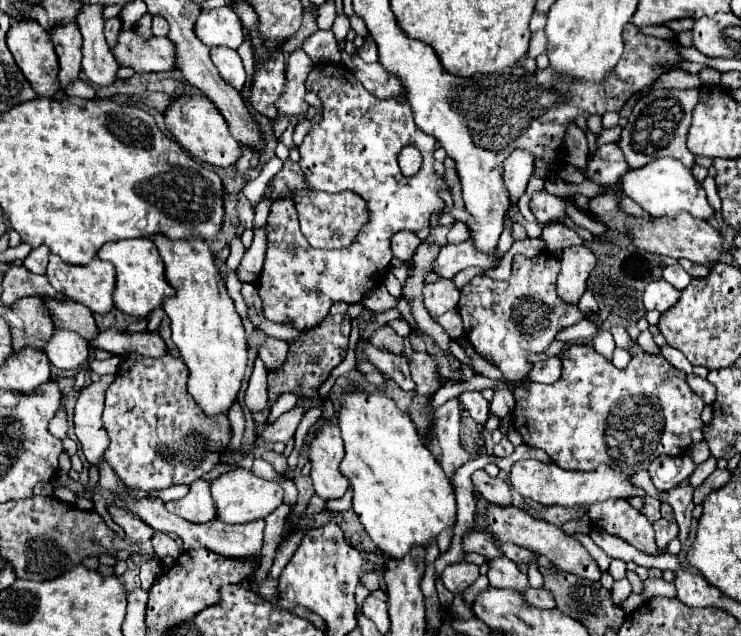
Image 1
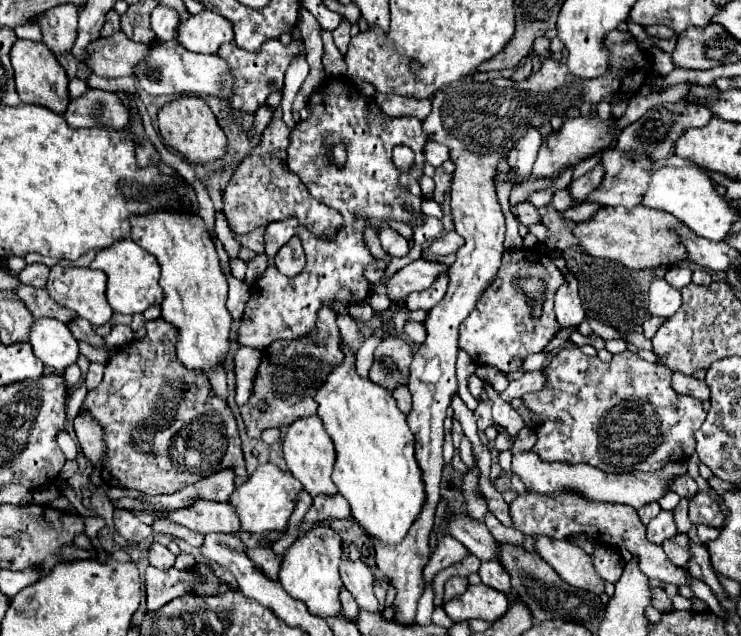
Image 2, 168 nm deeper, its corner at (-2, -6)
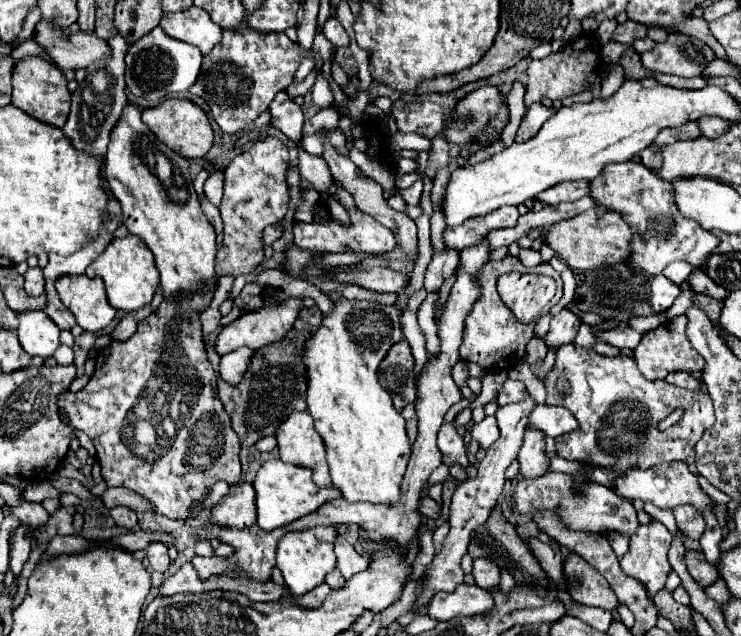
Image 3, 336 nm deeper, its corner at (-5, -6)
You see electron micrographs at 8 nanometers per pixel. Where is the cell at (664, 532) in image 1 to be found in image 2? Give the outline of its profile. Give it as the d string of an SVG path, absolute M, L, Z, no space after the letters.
M676 534L676 536L672 536L670 540L666 540L666 542L662 544L662 548L664 548L666 556L668 556L676 566L688 568L688 544L690 544L690 540L688 540L686 534Z

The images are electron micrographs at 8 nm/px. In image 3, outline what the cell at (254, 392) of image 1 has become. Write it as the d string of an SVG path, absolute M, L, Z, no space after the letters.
M239 348L239 350L233 350L229 354L225 354L221 358L221 378L231 384L231 386L237 386L241 380L243 380L243 374L247 372L249 364L251 364L251 356L253 356L253 350L251 348Z

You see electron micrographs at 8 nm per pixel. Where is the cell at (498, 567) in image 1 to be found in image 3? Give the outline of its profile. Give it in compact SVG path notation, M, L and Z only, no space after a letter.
M477 558L473 562L473 576L475 576L475 584L483 588L495 588L499 586L499 580L501 580L499 566L487 558Z

